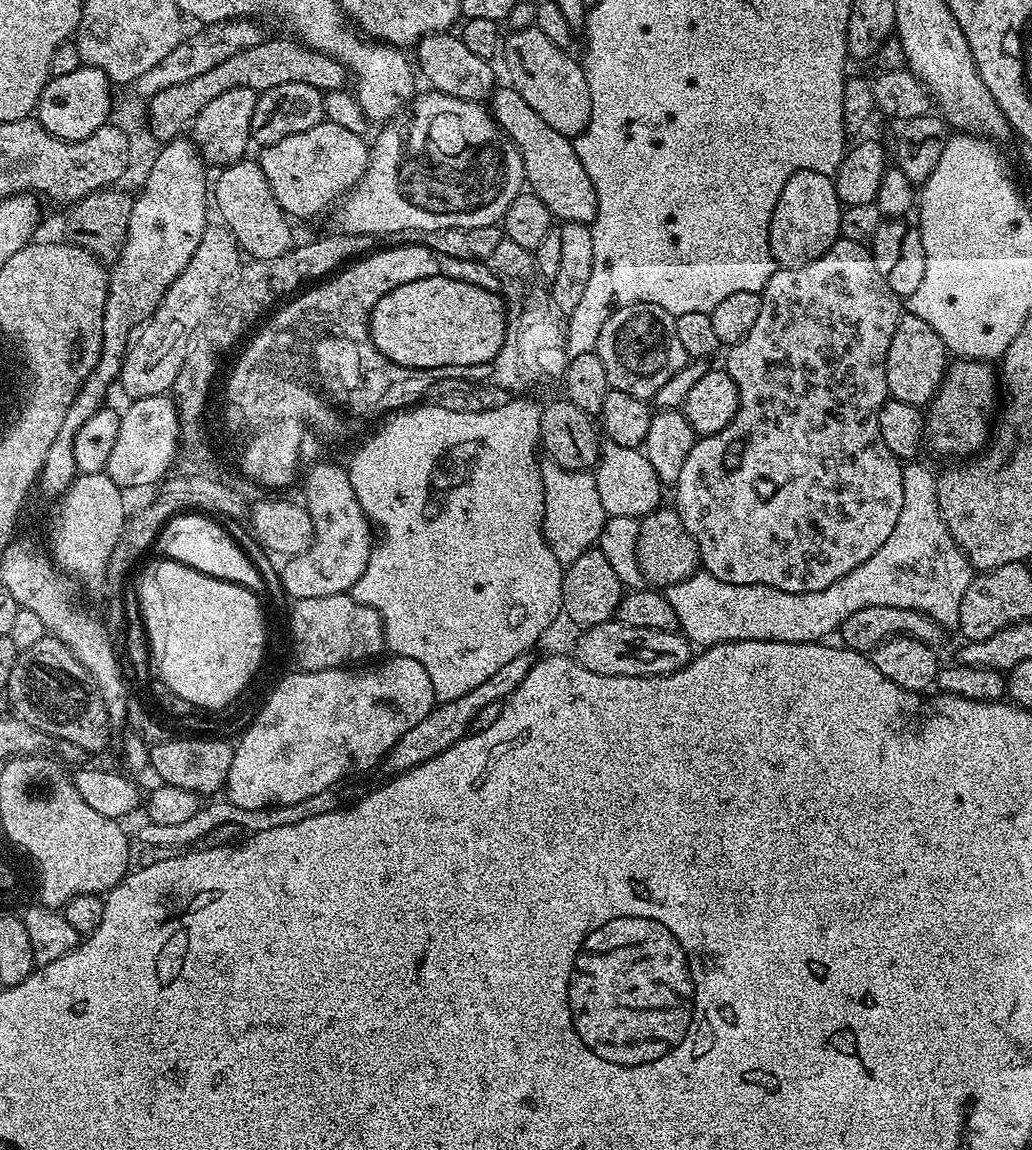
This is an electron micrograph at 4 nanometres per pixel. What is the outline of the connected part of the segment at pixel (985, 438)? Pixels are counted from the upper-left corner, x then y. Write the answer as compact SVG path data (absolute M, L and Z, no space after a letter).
M961 359L949 363L944 381L926 408L926 440L930 448L932 444L933 450L944 456L960 456L956 458L968 458L979 453L990 440L988 411L996 392L998 396L998 376L991 363Z

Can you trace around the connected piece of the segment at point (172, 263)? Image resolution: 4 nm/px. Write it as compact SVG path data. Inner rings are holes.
M188 138L167 141L164 148L152 160L144 189L132 201L130 226L126 226L126 242L122 254L108 272L108 293L102 314L102 350L98 366L86 378L70 410L66 410L66 422L58 430L58 438L46 453L46 462L40 471L39 487L48 492L63 493L76 479L78 473L74 462L74 434L99 408L105 407L104 395L108 384L115 385L120 379L120 367L128 349L128 336L162 302L166 290L186 270L186 262L194 258L198 242L208 229L210 217L210 176L204 173L206 162L195 144Z

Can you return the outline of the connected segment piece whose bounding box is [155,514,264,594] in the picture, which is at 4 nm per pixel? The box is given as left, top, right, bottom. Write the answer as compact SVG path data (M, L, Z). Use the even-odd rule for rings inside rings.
M177 514L164 525L160 537L156 539L155 547L160 548L159 555L165 560L182 562L194 570L231 584L242 586L246 590L263 593L264 576L256 569L256 564L240 549L240 544L208 514L193 514L184 516Z

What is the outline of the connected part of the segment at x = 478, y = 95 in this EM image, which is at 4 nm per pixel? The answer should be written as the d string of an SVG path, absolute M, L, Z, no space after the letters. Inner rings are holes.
M451 31L435 32L429 36L423 36L414 45L414 64L419 75L428 79L427 87L433 92L450 94L454 98L463 100L475 100L484 102L491 97L497 87L496 72L493 65L487 60L478 58L478 54L472 53L466 42L460 40L459 35Z

